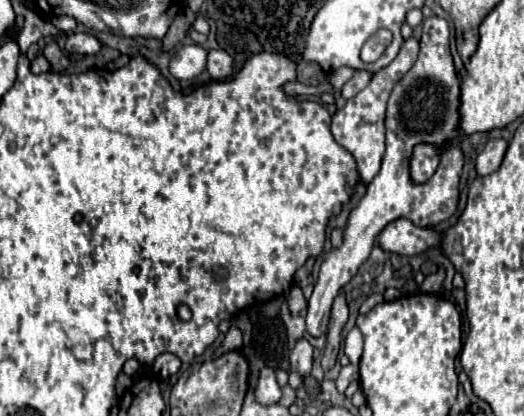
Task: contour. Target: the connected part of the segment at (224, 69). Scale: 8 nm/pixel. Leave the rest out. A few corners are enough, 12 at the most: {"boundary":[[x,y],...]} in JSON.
{"boundary":[[209,50],[207,72],[213,80],[231,74],[233,60],[223,50]]}

